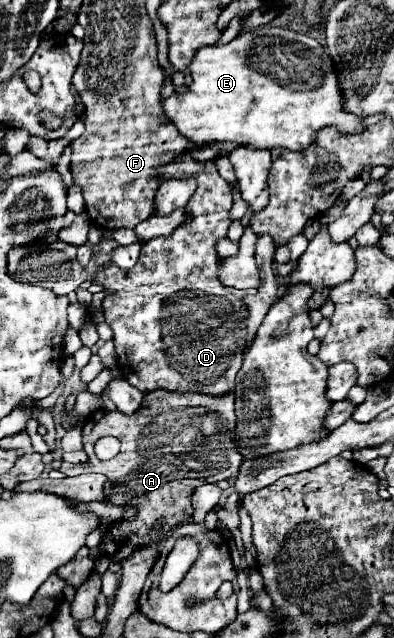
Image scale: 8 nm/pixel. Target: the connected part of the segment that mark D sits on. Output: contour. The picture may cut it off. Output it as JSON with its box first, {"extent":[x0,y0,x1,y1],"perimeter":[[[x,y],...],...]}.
{"extent":[95,164,249,396],"perimeter":[[[207,164],[195,180],[199,186],[187,204],[193,214],[193,222],[179,226],[167,238],[143,242],[139,262],[131,270],[123,270],[111,264],[95,278],[101,288],[115,288],[115,294],[107,296],[107,300],[103,302],[103,314],[105,322],[113,330],[113,344],[121,376],[141,392],[153,392],[161,388],[169,392],[199,392],[207,396],[231,394],[235,392],[235,376],[247,350],[249,310],[243,298],[245,294],[249,294],[249,290],[227,288],[219,284],[215,276],[215,272],[219,270],[215,242],[227,236],[227,228],[231,224],[231,186],[219,176],[217,168],[213,168],[211,164]]]}

